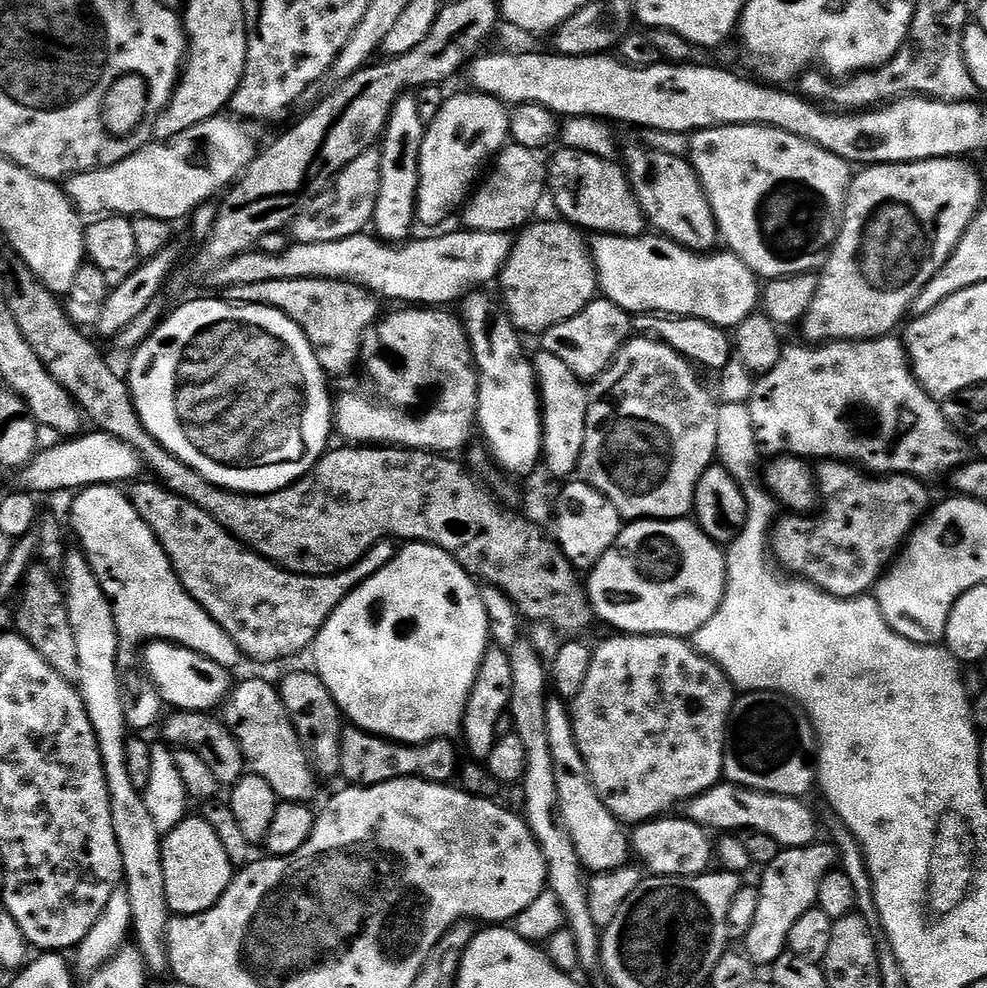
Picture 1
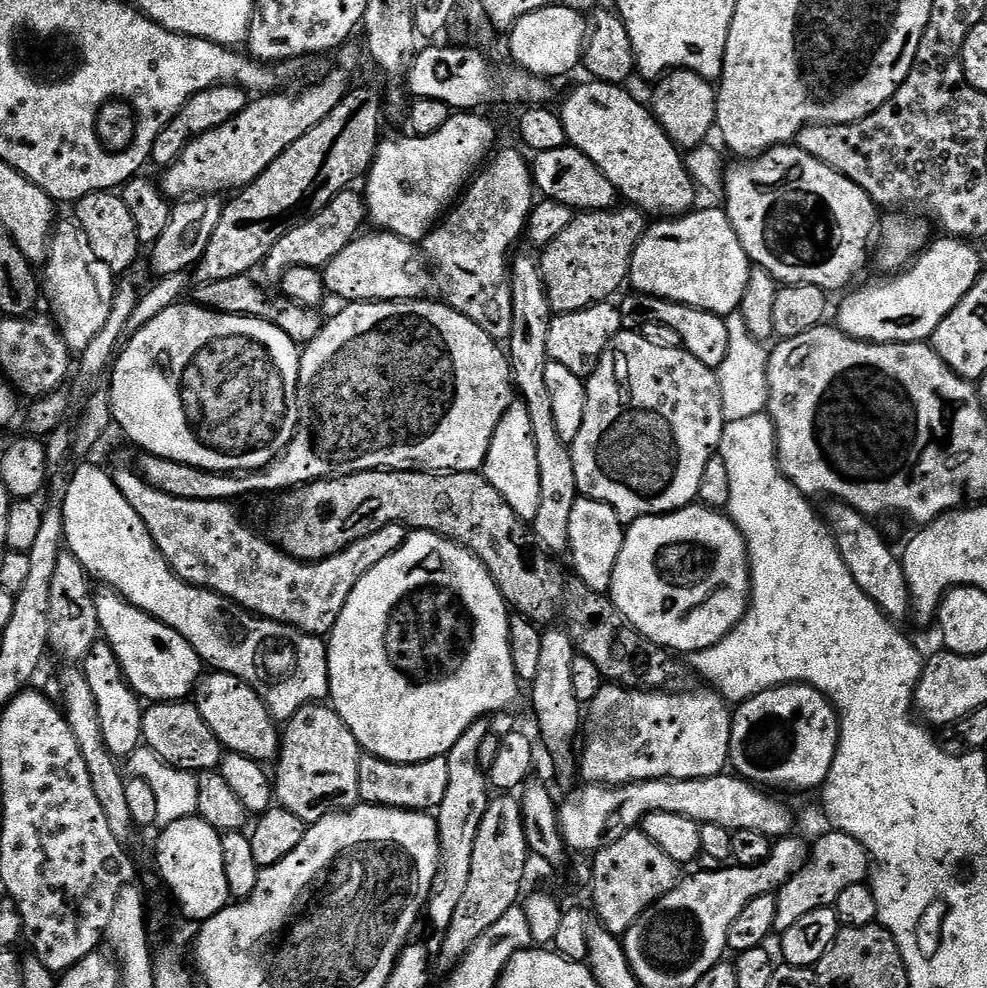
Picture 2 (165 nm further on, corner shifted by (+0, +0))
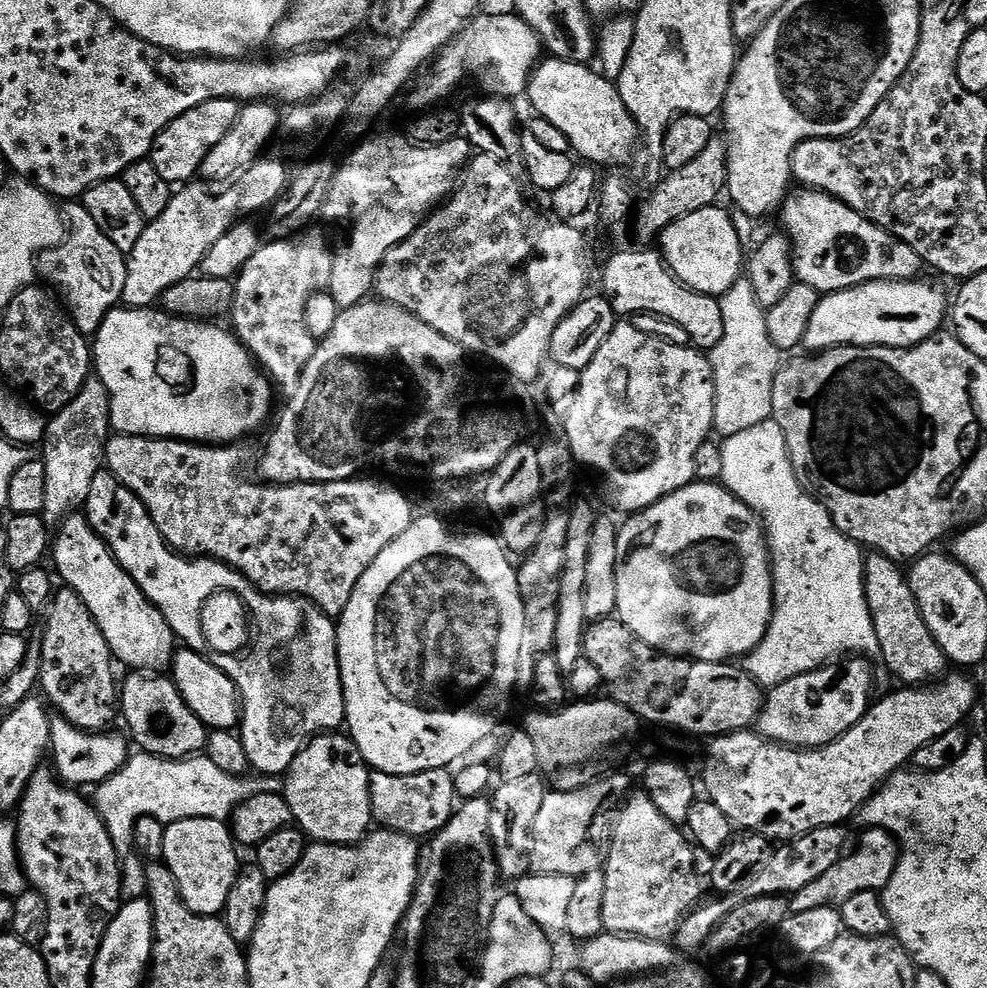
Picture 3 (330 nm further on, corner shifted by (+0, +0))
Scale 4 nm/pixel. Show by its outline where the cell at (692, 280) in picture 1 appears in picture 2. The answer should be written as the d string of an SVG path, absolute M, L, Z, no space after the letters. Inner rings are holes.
M723 207L693 210L675 218L664 218L656 225L645 227L644 235L632 251L632 261L628 266L628 280L641 296L657 296L675 304L685 304L691 308L701 308L725 318L733 315L746 294L746 282L750 278L753 265L738 238L728 214Z

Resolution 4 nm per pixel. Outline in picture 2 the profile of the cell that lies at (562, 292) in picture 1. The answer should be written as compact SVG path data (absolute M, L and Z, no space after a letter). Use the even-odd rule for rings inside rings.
M620 207L604 212L580 212L539 253L540 273L553 313L577 312L611 301L612 295L626 284L632 251L644 235L646 216L639 208Z

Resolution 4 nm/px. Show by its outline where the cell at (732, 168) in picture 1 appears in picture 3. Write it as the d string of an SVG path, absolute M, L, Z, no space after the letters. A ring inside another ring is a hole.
M803 186L795 190L785 195L778 217L790 241L792 267L799 283L827 294L875 280L915 280L921 275L921 258L906 242L894 238L833 196Z

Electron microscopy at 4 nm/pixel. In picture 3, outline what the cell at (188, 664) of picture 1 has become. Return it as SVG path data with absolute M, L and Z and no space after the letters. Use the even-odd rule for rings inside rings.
M87 515L67 516L55 529L50 544L50 560L56 563L55 575L59 579L61 576L63 583L82 598L119 663L121 660L128 670L149 674L171 669L172 657L178 651L176 633L163 614L148 601L138 582L134 582L134 578L130 578L126 569L113 558L104 540L88 525Z

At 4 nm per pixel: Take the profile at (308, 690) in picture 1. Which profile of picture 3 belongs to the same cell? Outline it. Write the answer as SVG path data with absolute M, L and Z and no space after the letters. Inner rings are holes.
M314 736L284 773L282 795L290 806L295 827L309 841L355 846L369 835L374 824L369 779L370 769L351 736Z

